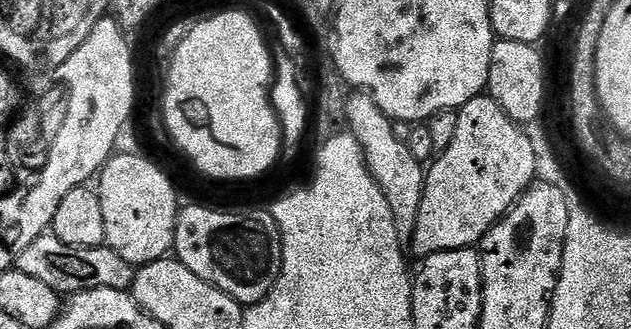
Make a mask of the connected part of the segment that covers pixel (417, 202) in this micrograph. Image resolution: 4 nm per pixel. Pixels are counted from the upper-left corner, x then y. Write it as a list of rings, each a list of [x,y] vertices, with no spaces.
[[[355,93],[348,98],[346,126],[361,145],[369,173],[377,181],[381,193],[385,193],[385,201],[389,201],[399,239],[405,245],[410,244],[417,229],[417,213],[421,213],[421,197],[427,180],[424,164],[413,157],[407,142],[395,132],[396,124],[366,93]]]

